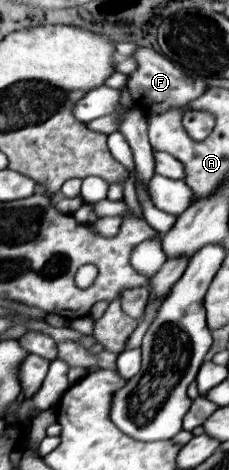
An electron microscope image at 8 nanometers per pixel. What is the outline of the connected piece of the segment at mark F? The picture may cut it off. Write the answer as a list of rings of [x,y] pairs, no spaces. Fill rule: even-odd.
[[[136,48],[132,58],[136,60],[138,68],[130,74],[128,90],[130,90],[136,106],[142,108],[146,114],[164,112],[170,106],[186,106],[190,100],[198,98],[206,90],[206,84],[202,82],[202,78],[188,76],[180,66],[172,64],[166,56],[154,52],[152,48]],[[162,104],[166,104],[166,106],[162,106]]]

